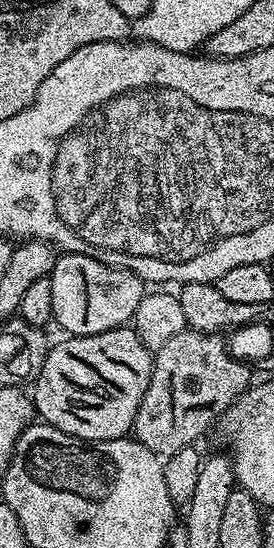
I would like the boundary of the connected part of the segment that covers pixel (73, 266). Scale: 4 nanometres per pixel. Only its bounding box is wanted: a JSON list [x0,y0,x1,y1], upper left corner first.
[50,253,148,337]

